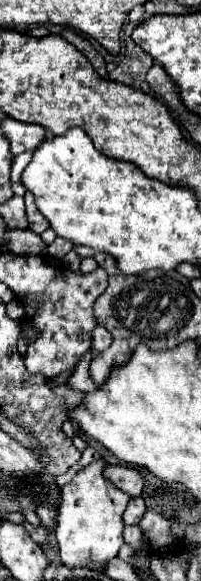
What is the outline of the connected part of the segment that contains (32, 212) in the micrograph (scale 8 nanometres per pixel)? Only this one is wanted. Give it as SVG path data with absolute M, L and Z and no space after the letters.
M26 192L24 196L26 200L26 216L28 216L28 222L30 222L30 230L36 232L36 234L42 234L44 230L50 228L50 224L46 222L46 218L42 218L42 214L38 212L36 204L34 204L34 196L30 192Z

